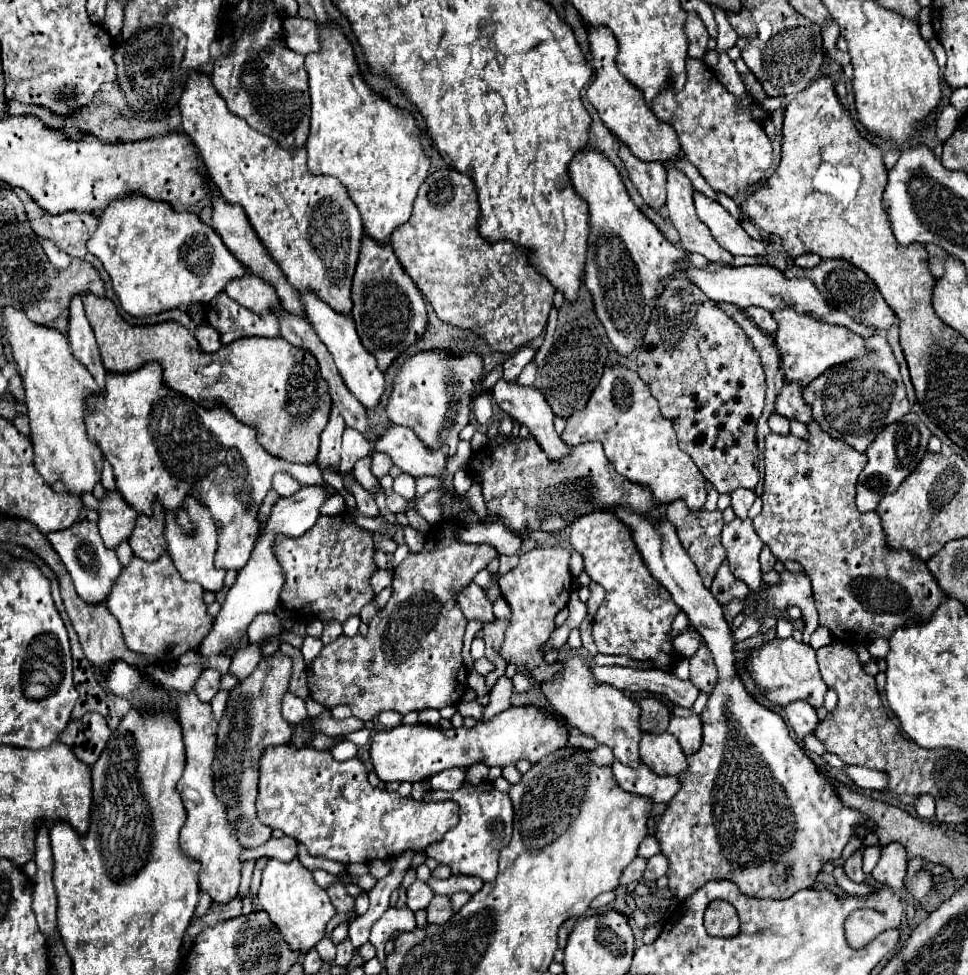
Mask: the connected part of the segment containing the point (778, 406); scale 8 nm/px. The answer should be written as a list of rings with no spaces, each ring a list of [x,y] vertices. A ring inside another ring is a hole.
[[[785,381],[777,399],[775,399],[775,411],[779,415],[785,415],[787,419],[797,419],[801,423],[807,423],[809,419],[813,419],[809,407],[803,401],[801,395],[801,385],[795,381]]]

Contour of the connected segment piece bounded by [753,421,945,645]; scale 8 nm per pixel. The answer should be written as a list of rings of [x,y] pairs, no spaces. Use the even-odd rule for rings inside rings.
[[[809,421],[807,423],[807,431],[809,431],[809,439],[799,439],[795,435],[777,435],[777,433],[769,433],[765,437],[765,481],[763,481],[763,509],[761,513],[753,519],[753,527],[755,527],[755,533],[761,537],[761,541],[765,545],[769,545],[771,553],[775,555],[777,561],[781,563],[787,563],[787,561],[797,561],[803,565],[805,569],[805,575],[809,577],[811,581],[811,587],[813,587],[813,597],[815,597],[815,603],[817,603],[817,613],[819,613],[819,623],[823,627],[827,627],[831,631],[831,635],[835,637],[835,641],[839,643],[845,643],[845,645],[867,645],[871,643],[873,639],[879,639],[879,637],[889,637],[893,633],[893,629],[897,629],[899,625],[903,625],[907,619],[929,619],[929,615],[937,609],[939,601],[943,599],[943,591],[937,587],[937,583],[933,581],[933,575],[929,573],[927,565],[923,559],[917,559],[913,553],[905,551],[905,549],[893,549],[893,547],[887,547],[887,535],[881,527],[881,519],[879,515],[873,511],[873,513],[859,513],[857,507],[855,507],[855,481],[861,473],[861,469],[865,467],[867,463],[867,455],[865,453],[859,453],[857,449],[853,449],[851,445],[847,445],[845,441],[841,439],[833,439],[829,433],[825,433],[819,423],[815,421]]]

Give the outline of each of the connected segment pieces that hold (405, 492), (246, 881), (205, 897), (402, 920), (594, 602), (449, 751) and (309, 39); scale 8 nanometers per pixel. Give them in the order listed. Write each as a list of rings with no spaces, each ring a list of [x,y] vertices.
[[[401,473],[393,483],[393,491],[405,499],[413,499],[415,497],[415,479],[411,475]]]
[[[249,860],[244,862],[243,864],[242,878],[241,878],[241,883],[239,887],[239,893],[238,893],[238,895],[242,899],[245,898],[246,894],[249,891],[255,864],[256,864],[256,860]]]
[[[201,893],[201,895],[199,895],[199,905],[197,905],[197,909],[195,909],[195,915],[193,915],[191,923],[195,923],[195,919],[201,919],[201,917],[205,915],[205,911],[209,911],[211,903],[213,903],[213,901],[211,901],[209,893]]]
[[[409,907],[387,909],[371,929],[371,943],[375,945],[377,955],[383,959],[383,945],[391,935],[413,929],[415,929],[415,913]]]
[[[591,581],[589,583],[590,597],[587,601],[587,614],[594,616],[603,602],[603,597],[605,597],[605,589],[599,585],[599,583],[595,583],[595,581]]]
[[[509,707],[489,721],[479,721],[473,729],[441,729],[433,725],[397,725],[389,731],[379,731],[371,741],[371,761],[381,781],[427,781],[433,775],[461,767],[467,769],[475,763],[485,765],[515,765],[521,759],[531,763],[541,761],[545,755],[557,751],[567,743],[567,729],[535,707]]]
[[[285,17],[283,19],[283,33],[285,45],[295,53],[307,55],[311,51],[319,51],[317,39],[317,23],[303,19],[303,17]]]

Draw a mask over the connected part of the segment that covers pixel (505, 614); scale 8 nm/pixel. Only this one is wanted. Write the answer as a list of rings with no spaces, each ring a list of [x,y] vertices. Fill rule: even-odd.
[[[503,597],[493,603],[493,612],[497,619],[509,621],[512,616],[511,609]]]

